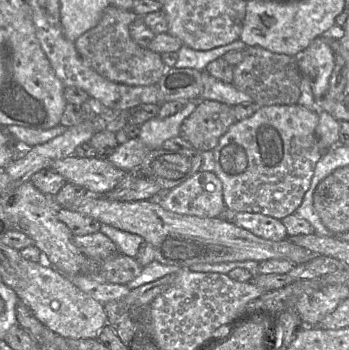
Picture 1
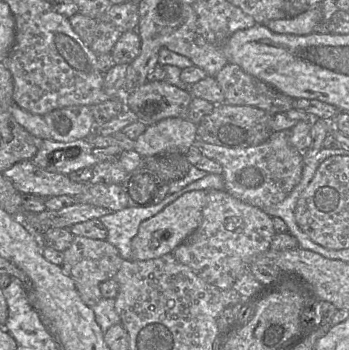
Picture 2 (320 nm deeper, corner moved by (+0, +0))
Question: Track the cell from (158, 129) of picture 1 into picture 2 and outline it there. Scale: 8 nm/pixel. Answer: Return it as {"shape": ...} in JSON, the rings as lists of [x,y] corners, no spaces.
{"shape":[[[170,117],[147,126],[145,132],[134,140],[133,150],[141,157],[185,154],[196,139],[196,124],[188,119]]]}

